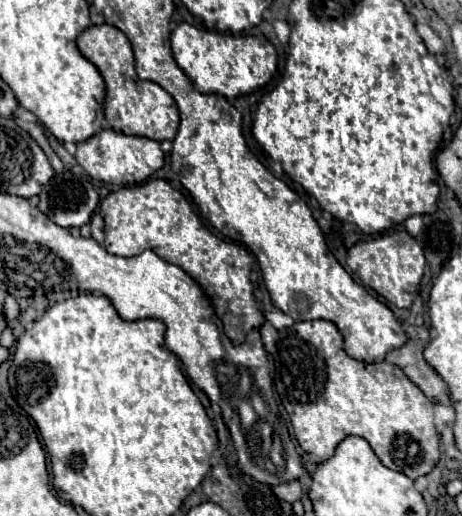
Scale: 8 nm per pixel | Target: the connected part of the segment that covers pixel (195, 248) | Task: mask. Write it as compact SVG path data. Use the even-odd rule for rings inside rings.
M151 179L141 185L121 187L103 199L99 211L105 219L103 247L121 257L139 255L143 249L151 249L161 259L189 273L211 299L215 315L221 319L223 331L233 345L241 345L249 331L263 327L265 315L255 301L249 279L253 267L251 253L239 244L221 240L211 233L183 193L175 191L167 181Z

